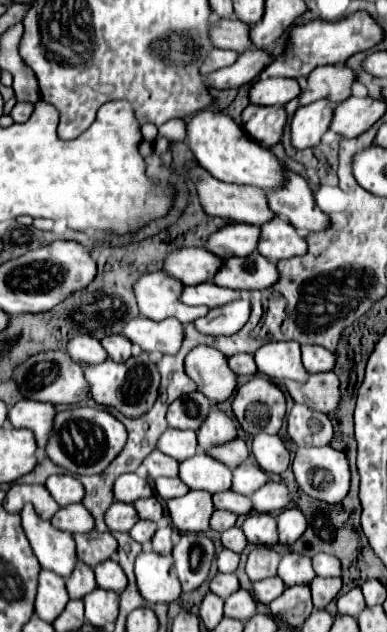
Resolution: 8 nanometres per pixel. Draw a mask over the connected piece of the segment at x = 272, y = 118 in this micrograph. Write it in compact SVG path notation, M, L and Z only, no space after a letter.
M248 105L242 113L244 131L262 147L272 147L280 141L286 125L284 107L266 107L266 105Z

